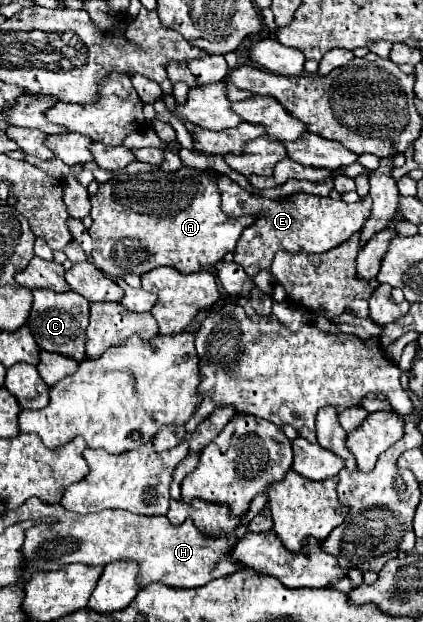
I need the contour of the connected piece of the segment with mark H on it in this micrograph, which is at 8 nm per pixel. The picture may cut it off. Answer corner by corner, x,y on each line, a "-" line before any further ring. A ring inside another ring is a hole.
30,498
18,506
18,522
22,520
38,522
26,532
26,542
22,548
26,558
26,578
30,578
34,572
56,570
72,562
104,566
116,560
136,560
140,564
140,588
146,588
150,582
162,582
174,588
198,588
216,578
234,574
244,568
244,564
230,560
230,548
234,548
234,544
228,542
228,536
240,540
250,532
266,532
272,528
268,510
254,516
248,524
240,524
230,534
220,534
216,538
200,532
192,520
184,520
182,524
174,526
170,524
168,516
138,516
122,510
102,510
82,516
66,510
62,504
46,504
38,498
-
44,516
56,516
58,522
48,524
42,520

